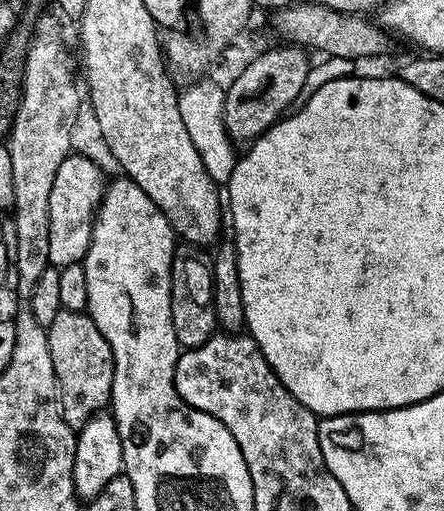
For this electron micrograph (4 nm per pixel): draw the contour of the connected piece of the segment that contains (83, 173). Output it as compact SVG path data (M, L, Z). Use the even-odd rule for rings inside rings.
M72 152L61 168L57 168L57 176L49 192L50 265L62 268L74 262L82 263L87 257L87 250L91 246L91 230L95 227L104 189L105 175L102 168L83 155Z

